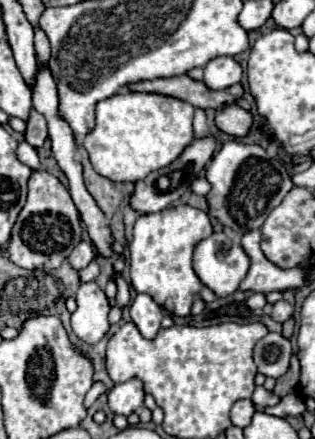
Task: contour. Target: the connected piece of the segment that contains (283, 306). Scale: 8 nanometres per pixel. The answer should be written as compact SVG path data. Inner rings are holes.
M280 300L280 302L276 302L274 304L274 310L272 310L272 320L276 320L276 322L286 322L288 318L292 318L292 314L294 314L294 308L286 302L286 300Z

